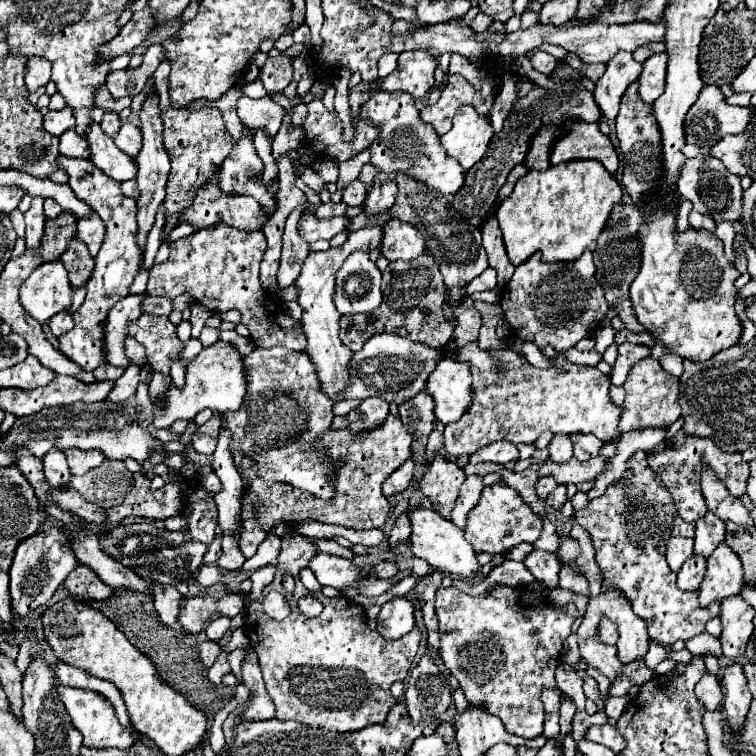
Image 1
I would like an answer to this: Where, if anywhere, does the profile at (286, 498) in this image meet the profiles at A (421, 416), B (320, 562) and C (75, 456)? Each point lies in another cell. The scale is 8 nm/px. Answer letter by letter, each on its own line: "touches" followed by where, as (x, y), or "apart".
A: touches (411, 443)
B: apart
C: apart

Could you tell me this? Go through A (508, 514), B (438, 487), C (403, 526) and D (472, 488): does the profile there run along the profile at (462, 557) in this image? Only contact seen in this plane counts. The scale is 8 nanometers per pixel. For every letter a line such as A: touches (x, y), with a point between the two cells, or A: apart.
A: touches (469, 541)
B: touches (440, 514)
C: touches (410, 525)
D: touches (456, 524)

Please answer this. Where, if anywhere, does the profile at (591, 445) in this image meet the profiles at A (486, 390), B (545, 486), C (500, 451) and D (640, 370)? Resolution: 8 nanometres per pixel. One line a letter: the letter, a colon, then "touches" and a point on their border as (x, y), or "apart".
A: touches (589, 433)
B: apart
C: apart
D: apart

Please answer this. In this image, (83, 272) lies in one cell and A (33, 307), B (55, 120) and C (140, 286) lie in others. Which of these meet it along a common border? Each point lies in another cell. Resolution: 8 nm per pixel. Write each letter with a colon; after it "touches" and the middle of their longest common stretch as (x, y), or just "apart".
A: touches (67, 273)
B: apart
C: apart

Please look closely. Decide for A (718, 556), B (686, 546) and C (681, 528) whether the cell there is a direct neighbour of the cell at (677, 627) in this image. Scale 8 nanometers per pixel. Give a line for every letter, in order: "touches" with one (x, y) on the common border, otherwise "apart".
A: touches (701, 605)
B: touches (666, 558)
C: touches (673, 525)

